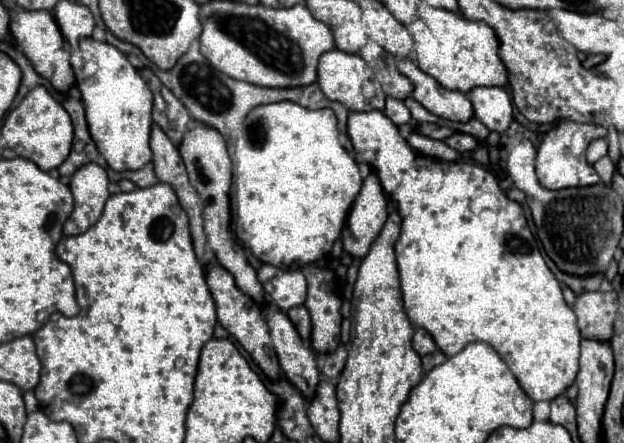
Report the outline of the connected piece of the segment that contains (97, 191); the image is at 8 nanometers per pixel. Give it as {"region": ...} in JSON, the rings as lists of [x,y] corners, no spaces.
{"region":[[[88,163],[72,175],[70,191],[74,195],[72,221],[76,223],[78,233],[84,233],[100,219],[104,203],[110,197],[108,175],[96,163]]]}

